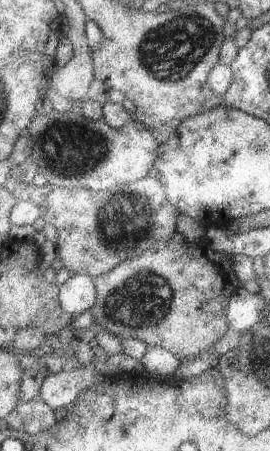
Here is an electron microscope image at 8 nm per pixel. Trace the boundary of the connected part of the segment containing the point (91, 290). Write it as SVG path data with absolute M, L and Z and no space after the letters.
M70 275L70 278L60 286L59 300L62 309L77 317L91 310L98 300L94 279L86 275Z

